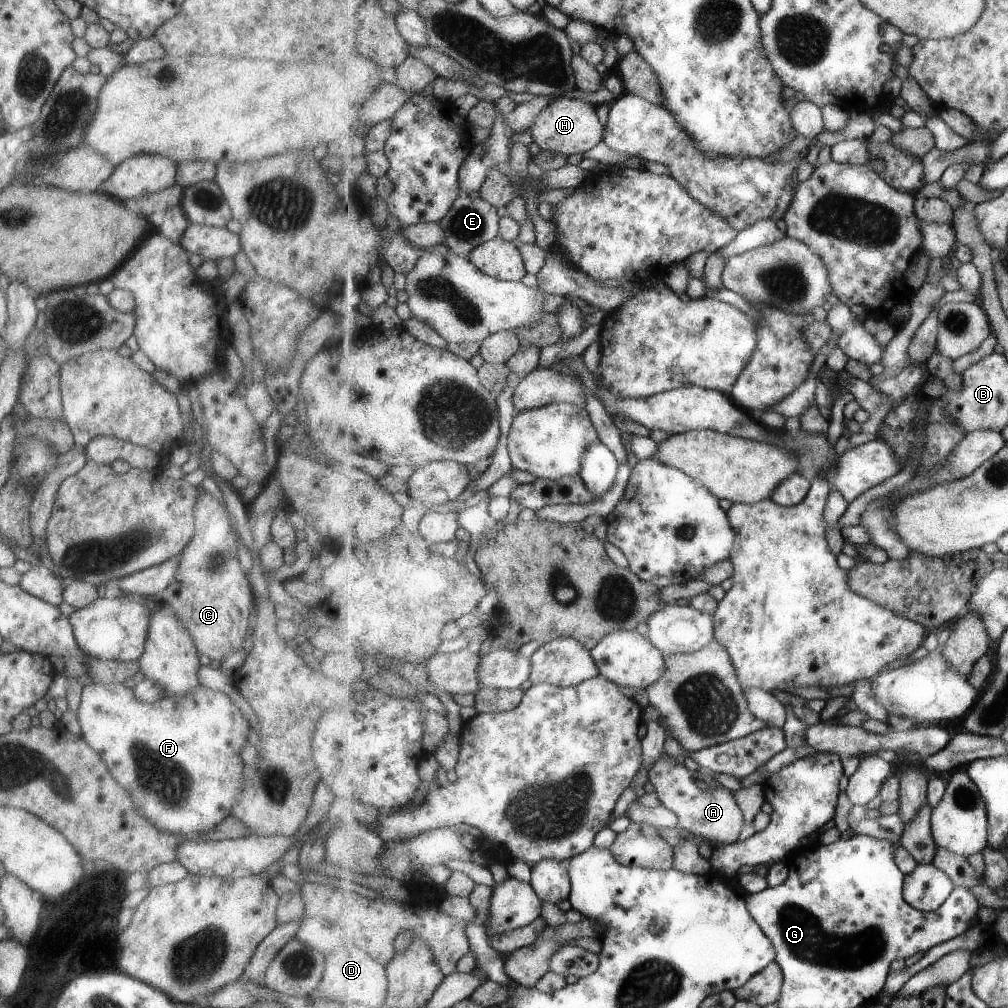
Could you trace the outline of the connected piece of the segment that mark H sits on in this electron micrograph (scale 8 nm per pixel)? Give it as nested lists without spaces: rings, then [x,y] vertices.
[[[554,97],[549,106],[537,117],[530,132],[541,150],[571,156],[585,154],[587,150],[595,148],[604,140],[606,126],[601,124],[601,118],[597,116],[597,105],[579,99]]]

